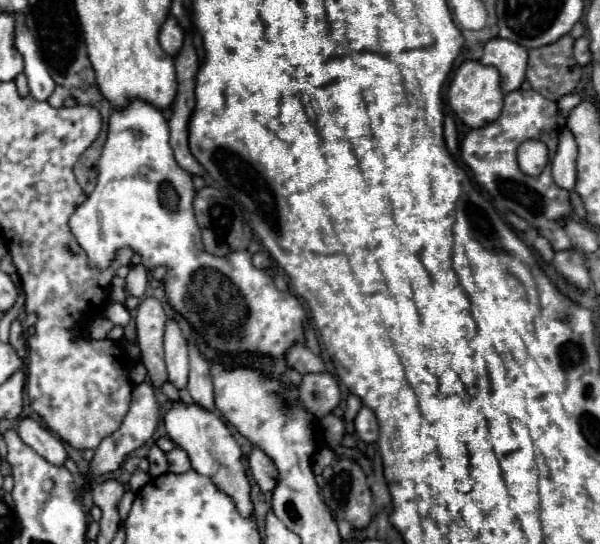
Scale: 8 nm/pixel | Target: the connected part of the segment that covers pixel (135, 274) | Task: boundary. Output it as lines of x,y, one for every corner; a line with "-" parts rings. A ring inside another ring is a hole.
138,264
131,266
127,277
125,278
125,293
127,296
141,297
147,288
149,283
148,271
142,265

